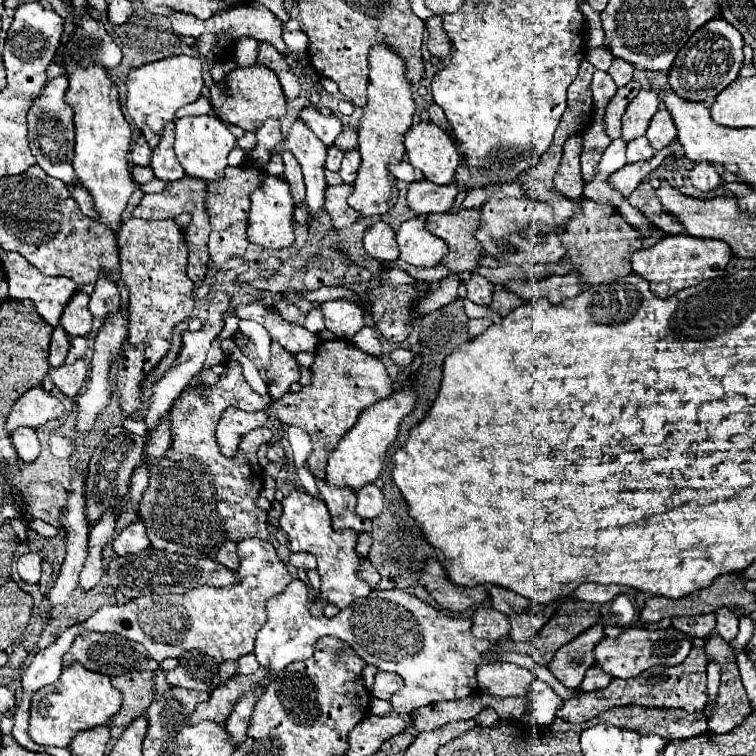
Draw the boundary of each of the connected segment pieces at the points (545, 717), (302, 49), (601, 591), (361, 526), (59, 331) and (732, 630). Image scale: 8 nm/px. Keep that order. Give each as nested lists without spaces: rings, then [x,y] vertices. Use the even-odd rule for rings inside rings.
[[[534,679],[528,689],[530,705],[529,717],[537,727],[548,727],[556,719],[556,709],[562,705],[562,699],[540,679]]]
[[[284,31],[282,37],[284,37],[284,43],[286,43],[288,51],[296,57],[296,61],[306,59],[306,53],[308,53],[308,37],[302,31],[296,31],[296,33]]]
[[[584,583],[580,587],[576,587],[570,595],[570,599],[580,599],[580,601],[590,601],[590,603],[608,603],[612,601],[616,595],[620,593],[636,593],[628,587],[620,587],[620,585],[600,585],[600,583]]]
[[[318,481],[318,489],[322,493],[322,499],[326,507],[332,513],[332,525],[336,531],[342,529],[354,529],[358,533],[370,531],[372,521],[362,519],[356,515],[356,493],[348,487],[330,487],[326,481]]]
[[[60,325],[54,327],[52,341],[50,341],[50,365],[52,367],[64,365],[66,355],[68,355],[68,347],[70,347],[70,337],[64,333],[64,329]]]
[[[718,609],[716,611],[716,633],[730,643],[738,633],[738,617],[730,609]]]

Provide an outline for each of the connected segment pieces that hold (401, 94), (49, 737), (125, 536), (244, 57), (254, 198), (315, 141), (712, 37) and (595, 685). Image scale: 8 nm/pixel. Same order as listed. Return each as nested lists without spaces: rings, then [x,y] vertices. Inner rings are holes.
[[[384,41],[376,43],[370,49],[370,75],[368,75],[368,103],[362,109],[358,125],[358,147],[362,155],[362,165],[358,169],[358,179],[354,183],[354,193],[348,197],[348,203],[362,215],[380,215],[386,213],[398,197],[396,179],[388,171],[392,163],[404,159],[404,133],[412,125],[412,115],[416,111],[412,85],[408,83],[406,61]]]
[[[72,663],[62,669],[62,675],[56,683],[38,689],[30,705],[30,737],[34,743],[68,747],[72,737],[78,731],[106,725],[122,705],[122,693],[110,683],[108,675],[92,673],[84,665]]]
[[[138,519],[138,521],[134,521],[132,525],[128,525],[126,529],[122,529],[122,531],[114,537],[112,547],[114,547],[114,551],[116,551],[118,555],[140,553],[140,551],[148,549],[148,547],[150,547],[150,541],[148,541],[144,523]]]
[[[244,35],[236,41],[236,63],[240,67],[250,67],[256,63],[256,53],[258,53],[260,41],[256,37]]]
[[[264,173],[264,179],[258,189],[250,193],[250,213],[248,213],[248,227],[246,235],[250,243],[262,245],[262,247],[288,247],[294,243],[294,233],[292,233],[292,215],[294,215],[294,201],[288,189],[288,183],[282,177],[268,175]]]
[[[296,117],[288,129],[288,135],[272,151],[272,155],[282,151],[290,151],[298,159],[298,163],[304,171],[306,205],[308,205],[312,219],[316,219],[318,211],[324,209],[326,145],[320,145],[320,139],[312,133],[312,129],[308,129],[308,125],[304,125],[304,121],[300,121],[300,117]]]
[[[716,17],[706,21],[704,27],[696,29],[696,33],[686,41],[686,45],[676,55],[670,69],[670,87],[684,99],[692,101],[712,101],[722,89],[726,89],[738,75],[742,67],[742,35],[730,25],[726,19]]]
[[[592,665],[588,671],[586,671],[586,677],[580,685],[580,689],[586,693],[586,691],[598,691],[598,689],[604,689],[608,683],[612,681],[610,675],[606,675],[598,665]]]

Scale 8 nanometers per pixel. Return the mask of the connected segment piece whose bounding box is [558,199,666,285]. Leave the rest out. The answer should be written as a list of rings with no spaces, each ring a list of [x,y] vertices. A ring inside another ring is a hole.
[[[580,199],[576,215],[564,225],[564,231],[558,235],[566,247],[564,259],[558,263],[558,275],[566,275],[570,271],[580,273],[580,283],[596,285],[596,283],[612,283],[622,275],[632,273],[630,257],[634,251],[642,247],[652,247],[666,233],[652,227],[652,235],[644,237],[636,227],[628,225],[616,207],[604,205],[598,201]]]

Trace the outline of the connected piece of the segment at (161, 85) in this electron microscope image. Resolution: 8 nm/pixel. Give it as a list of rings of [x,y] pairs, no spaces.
[[[176,55],[162,61],[154,61],[154,63],[130,69],[126,85],[128,85],[126,111],[136,123],[136,127],[142,131],[142,135],[146,137],[148,145],[154,149],[162,137],[164,125],[174,119],[174,113],[180,107],[194,103],[200,97],[204,87],[202,63],[198,57],[190,57],[190,55]]]

